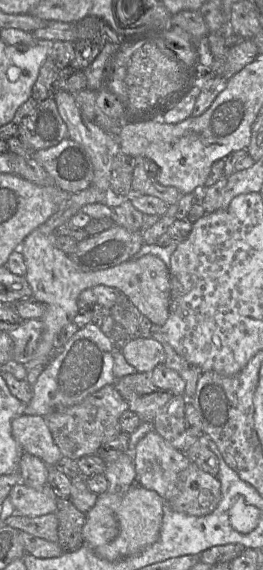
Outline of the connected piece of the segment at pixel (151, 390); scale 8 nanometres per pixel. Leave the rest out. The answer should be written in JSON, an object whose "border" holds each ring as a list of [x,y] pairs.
{"border":[[[136,372],[117,378],[114,385],[127,402],[128,409],[135,412],[142,422],[153,422],[162,407],[173,396],[170,391],[153,384],[151,372]]]}

